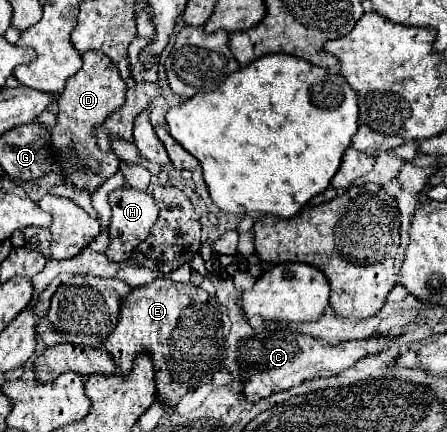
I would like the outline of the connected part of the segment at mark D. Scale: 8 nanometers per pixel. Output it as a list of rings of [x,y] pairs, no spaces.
[[[86,51],[82,55],[82,69],[66,81],[64,93],[58,97],[58,115],[56,125],[50,129],[54,163],[62,169],[66,181],[70,181],[76,189],[84,189],[90,195],[118,171],[120,159],[112,153],[104,153],[98,149],[94,139],[94,127],[104,123],[104,119],[124,105],[126,83],[118,75],[114,63],[96,51]]]

